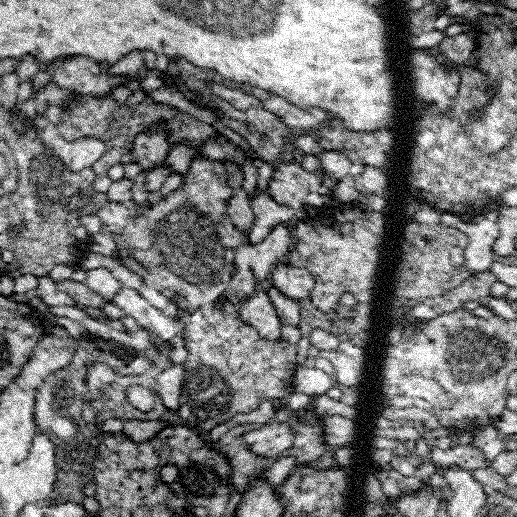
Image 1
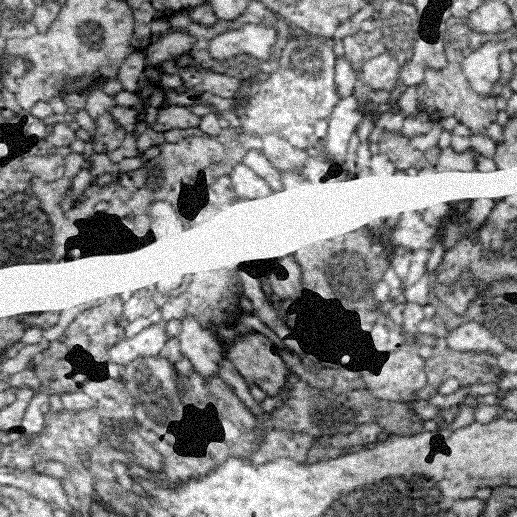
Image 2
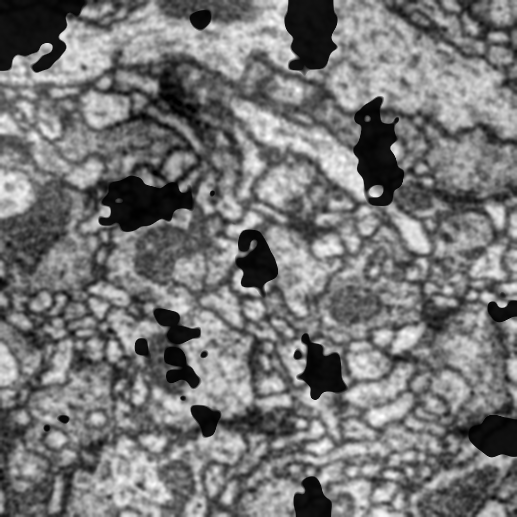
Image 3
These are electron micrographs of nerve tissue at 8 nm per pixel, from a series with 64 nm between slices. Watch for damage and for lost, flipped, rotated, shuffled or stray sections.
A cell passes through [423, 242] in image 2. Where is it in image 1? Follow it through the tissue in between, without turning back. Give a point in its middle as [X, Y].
[102, 282]

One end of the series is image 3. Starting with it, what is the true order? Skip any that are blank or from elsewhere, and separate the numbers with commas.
3, 1, 2

